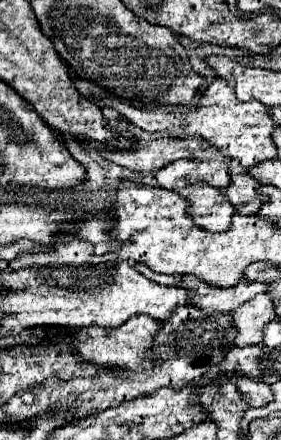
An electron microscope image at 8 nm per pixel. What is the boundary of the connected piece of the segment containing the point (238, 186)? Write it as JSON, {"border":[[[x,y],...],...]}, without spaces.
{"border":[[[236,161],[230,163],[230,175],[232,175],[232,181],[226,189],[222,189],[222,193],[234,205],[236,213],[256,215],[258,207],[260,207],[258,183],[254,183],[254,179],[250,179],[250,175],[246,175],[246,171],[240,169],[240,165]]]}

